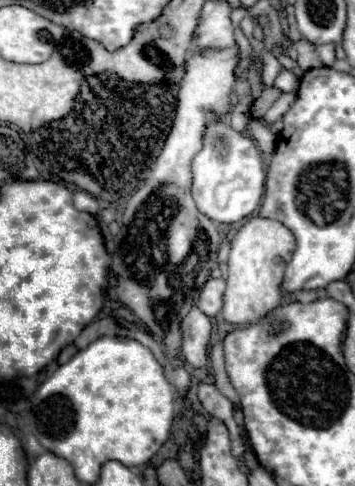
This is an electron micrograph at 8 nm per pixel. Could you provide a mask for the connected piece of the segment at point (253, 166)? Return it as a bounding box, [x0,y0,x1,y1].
[191,120,265,224]

